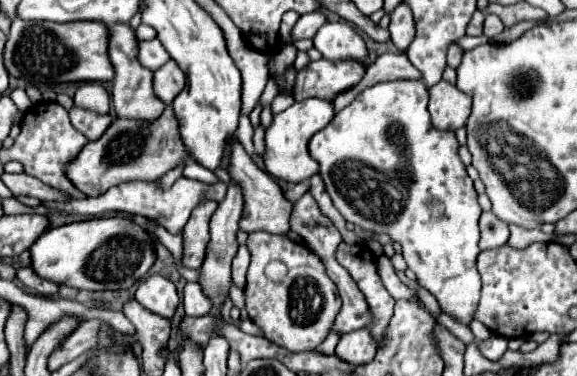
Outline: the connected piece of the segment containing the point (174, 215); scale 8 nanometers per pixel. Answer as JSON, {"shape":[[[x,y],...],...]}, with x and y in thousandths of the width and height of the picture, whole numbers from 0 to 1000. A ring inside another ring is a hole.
{"shape":[[[312,471],[291,508],[281,508],[274,497],[274,487],[253,487],[253,481],[225,481],[225,487],[211,487],[205,497],[187,503],[180,519],[173,524],[149,524],[142,535],[121,535],[114,545],[101,545],[101,535],[90,540],[73,540],[76,551],[87,551],[94,561],[114,561],[114,566],[135,566],[135,572],[173,572],[184,561],[205,561],[205,566],[222,566],[222,572],[246,572],[246,577],[260,577],[260,582],[274,588],[277,598],[284,598],[284,609],[298,625],[315,620],[319,598],[329,582],[329,566],[340,545],[347,545],[357,529],[367,529],[374,540],[381,540],[392,519],[392,487],[371,487],[371,492],[357,492],[347,481],[333,481],[322,471]]]}

